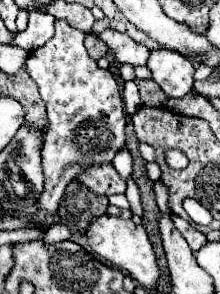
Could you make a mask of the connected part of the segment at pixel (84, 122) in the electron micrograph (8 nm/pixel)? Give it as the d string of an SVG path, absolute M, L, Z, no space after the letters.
M56 21L54 37L32 51L26 61L28 75L36 81L40 97L46 105L50 129L44 137L42 167L44 167L44 191L38 197L36 229L46 231L68 183L88 163L110 163L118 149L124 147L124 103L118 93L118 83L110 71L98 67L84 47L86 33L70 27L66 21Z

